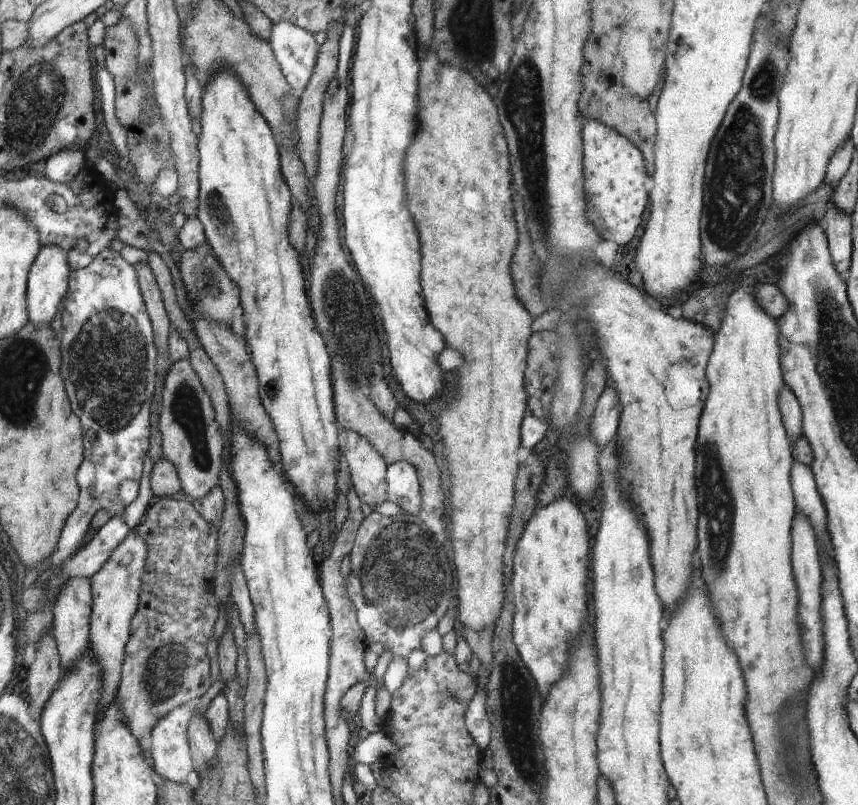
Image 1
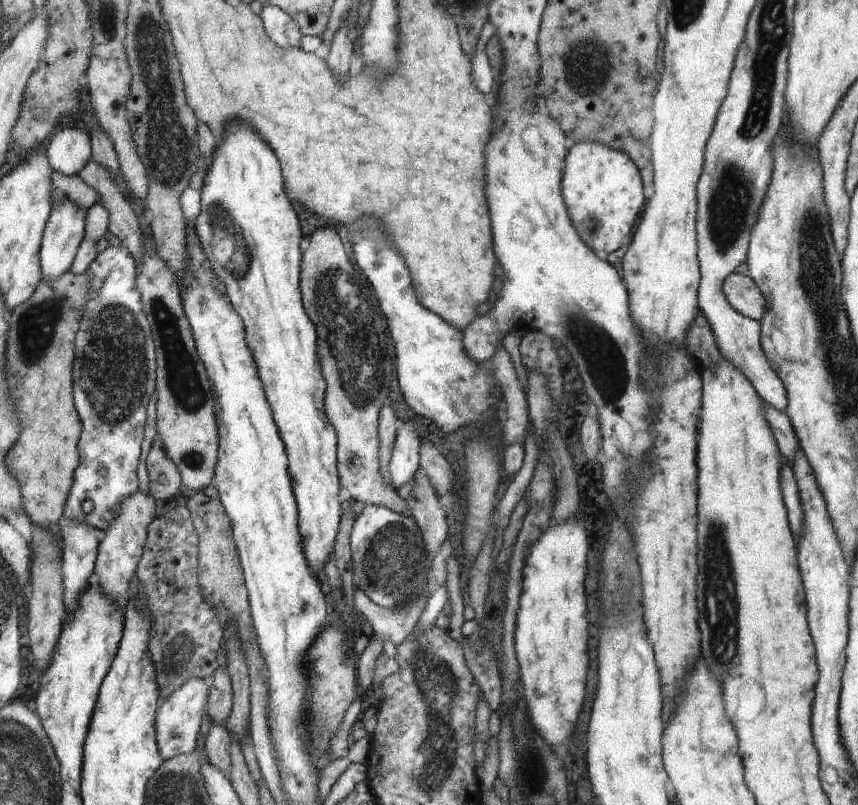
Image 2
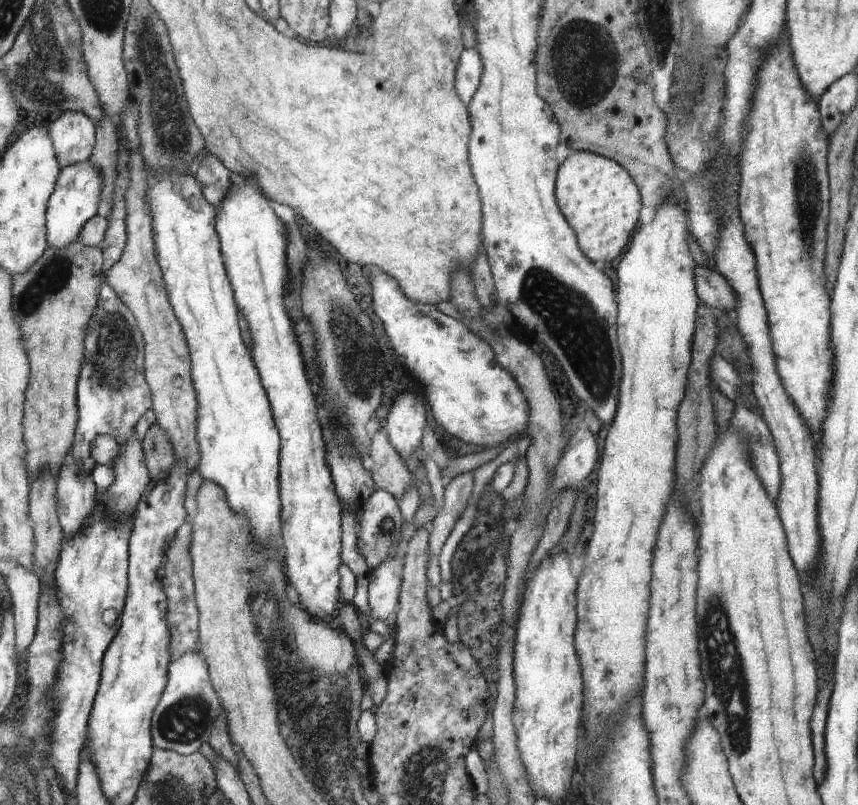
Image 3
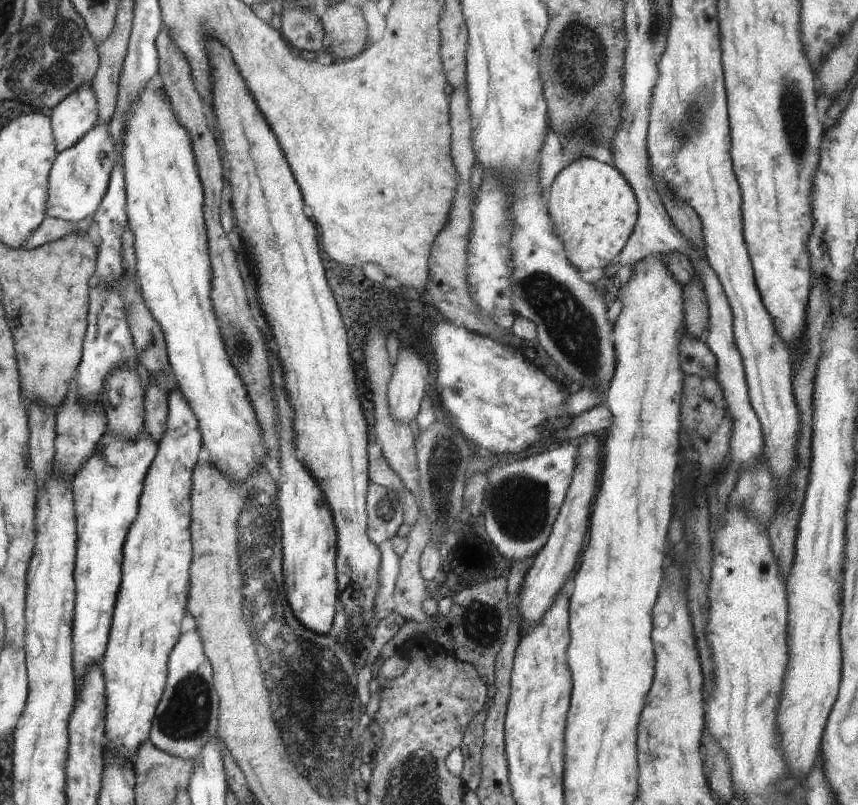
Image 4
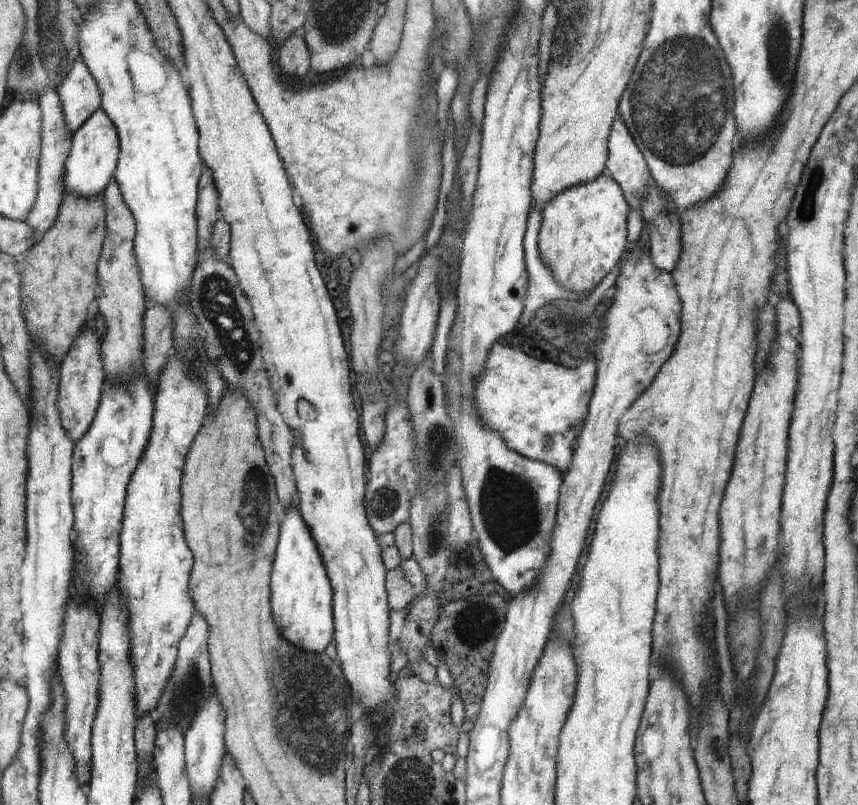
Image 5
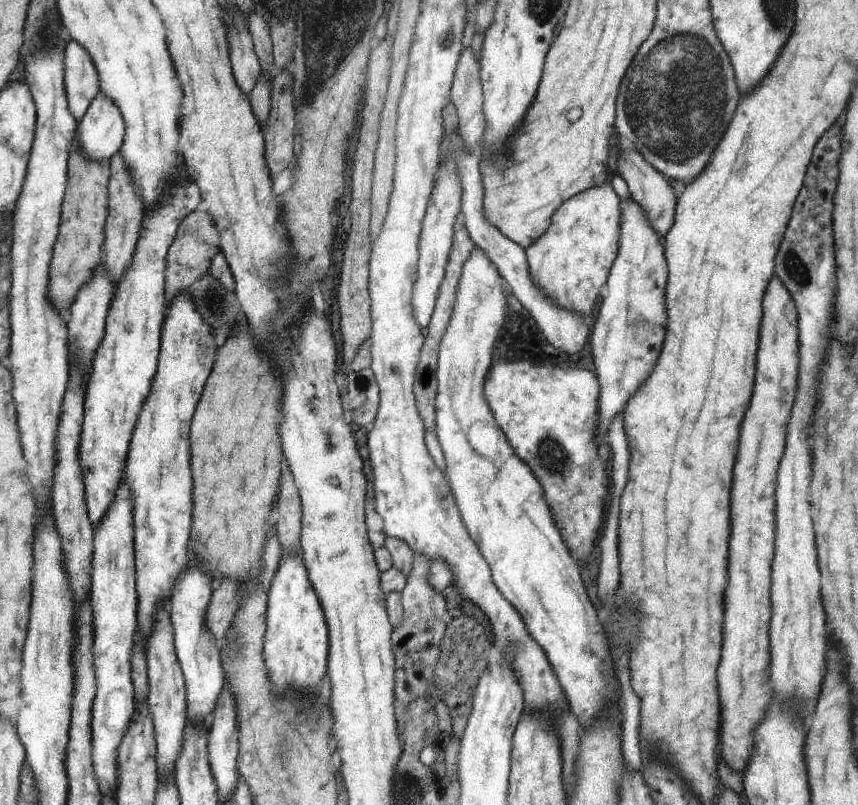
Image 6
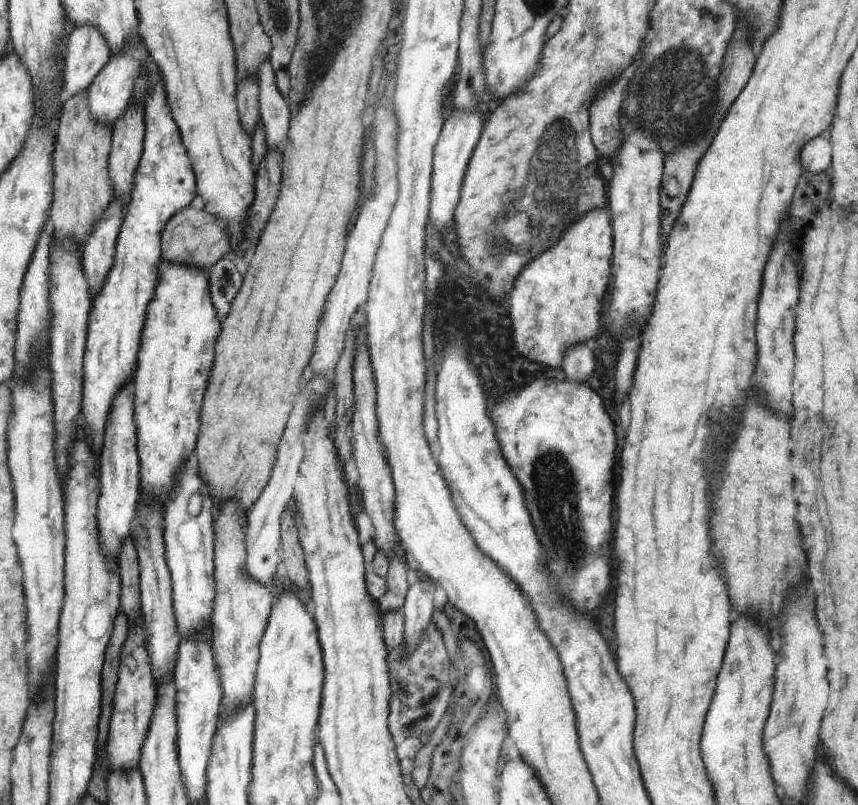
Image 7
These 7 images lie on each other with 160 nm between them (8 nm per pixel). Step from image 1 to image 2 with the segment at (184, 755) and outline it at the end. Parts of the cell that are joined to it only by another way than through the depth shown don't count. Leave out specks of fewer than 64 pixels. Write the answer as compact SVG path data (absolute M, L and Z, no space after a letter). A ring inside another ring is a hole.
M194 676L184 687L178 688L172 696L163 700L156 717L157 745L162 758L170 760L180 754L190 754L197 748L198 733L202 726L208 694L207 682Z

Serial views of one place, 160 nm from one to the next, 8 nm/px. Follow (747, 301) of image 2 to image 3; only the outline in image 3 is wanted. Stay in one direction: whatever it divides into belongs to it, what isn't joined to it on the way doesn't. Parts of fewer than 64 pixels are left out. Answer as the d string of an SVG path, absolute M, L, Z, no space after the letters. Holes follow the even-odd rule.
M698 265L696 268L698 293L702 303L712 310L727 310L732 313L736 310L736 296L728 284L728 280L714 269Z

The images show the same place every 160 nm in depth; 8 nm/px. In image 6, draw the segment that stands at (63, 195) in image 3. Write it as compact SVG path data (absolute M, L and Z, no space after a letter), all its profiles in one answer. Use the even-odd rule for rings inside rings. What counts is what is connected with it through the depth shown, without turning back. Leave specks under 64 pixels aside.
M98 91L89 103L77 125L78 149L87 159L106 163L124 144L125 119L118 105L102 91Z

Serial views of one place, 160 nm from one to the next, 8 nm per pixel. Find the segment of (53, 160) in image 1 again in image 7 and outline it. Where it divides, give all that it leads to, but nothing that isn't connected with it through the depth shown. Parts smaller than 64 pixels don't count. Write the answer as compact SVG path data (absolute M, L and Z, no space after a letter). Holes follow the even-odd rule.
M88 25L74 27L66 44L62 93L69 98L87 90L112 54L101 30Z

